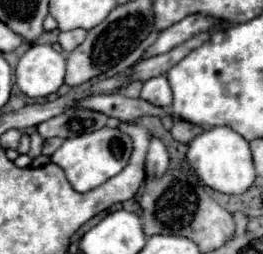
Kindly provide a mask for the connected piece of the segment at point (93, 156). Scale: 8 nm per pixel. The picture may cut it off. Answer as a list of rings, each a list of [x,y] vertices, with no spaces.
[[[103,127],[99,131],[67,139],[51,155],[51,161],[57,163],[65,171],[65,175],[67,175],[67,179],[75,191],[87,193],[99,185],[103,185],[107,179],[115,177],[117,173],[121,173],[129,163],[131,151],[133,151],[133,141],[127,133],[123,133],[117,127]]]

